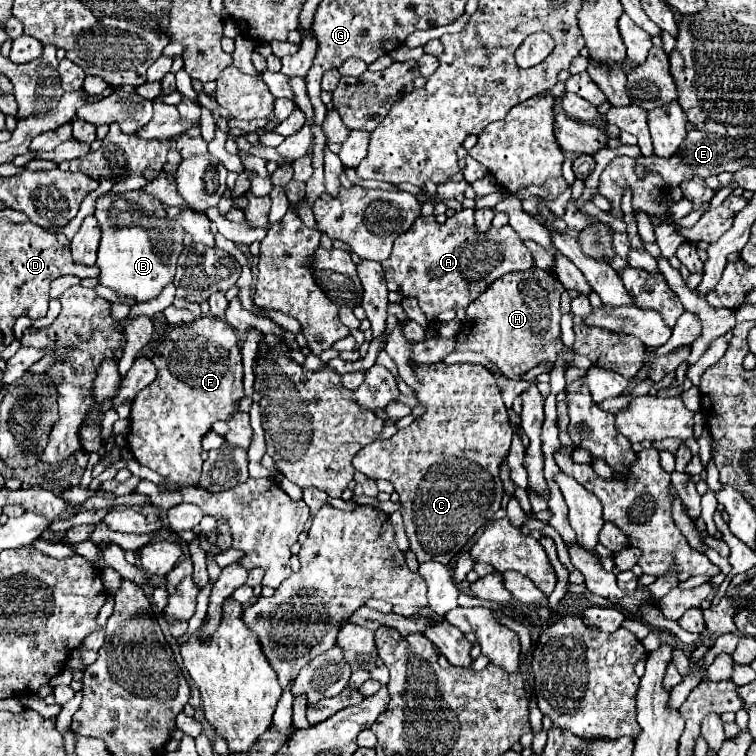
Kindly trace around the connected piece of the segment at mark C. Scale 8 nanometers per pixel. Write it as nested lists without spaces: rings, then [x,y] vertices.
[[[398,325],[390,337],[388,337],[388,343],[386,343],[386,353],[394,359],[396,367],[398,367],[398,373],[400,377],[406,381],[406,385],[410,385],[414,389],[414,395],[418,399],[418,403],[426,409],[420,417],[414,419],[414,423],[410,423],[406,429],[398,429],[396,435],[392,435],[390,439],[384,439],[384,441],[374,441],[370,443],[368,447],[362,447],[362,451],[358,451],[358,455],[352,459],[352,465],[356,467],[356,471],[362,471],[366,473],[368,477],[372,479],[386,479],[394,485],[394,489],[398,491],[400,495],[400,503],[402,503],[402,517],[404,517],[404,527],[406,527],[406,535],[408,535],[408,541],[410,541],[410,547],[412,551],[416,553],[418,561],[428,561],[428,559],[434,559],[434,561],[440,561],[442,565],[446,565],[456,553],[460,553],[468,539],[482,527],[486,525],[492,515],[500,509],[500,501],[502,501],[502,481],[500,481],[500,463],[506,459],[508,451],[510,451],[510,441],[512,441],[512,427],[510,427],[510,419],[508,419],[508,411],[504,407],[504,401],[502,401],[502,391],[498,389],[496,385],[496,377],[482,365],[472,365],[472,363],[462,363],[462,365],[446,365],[446,363],[432,363],[431,365],[417,365],[410,366],[411,344],[404,339],[402,331],[400,331],[402,325]]]

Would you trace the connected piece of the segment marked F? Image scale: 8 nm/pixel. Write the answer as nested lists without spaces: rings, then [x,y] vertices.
[[[198,317],[188,325],[174,325],[168,327],[164,339],[160,341],[152,363],[156,365],[158,377],[138,391],[132,411],[130,411],[130,425],[126,433],[126,443],[134,459],[164,479],[178,485],[178,489],[186,489],[198,483],[202,471],[202,439],[206,431],[212,429],[212,423],[220,419],[230,419],[234,415],[238,401],[244,397],[242,391],[242,355],[238,349],[238,335],[234,329],[216,317]]]

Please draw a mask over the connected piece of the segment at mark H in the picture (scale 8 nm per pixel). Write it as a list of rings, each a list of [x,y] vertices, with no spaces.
[[[532,267],[530,271],[514,271],[514,273],[506,273],[500,279],[496,279],[478,299],[474,299],[466,313],[466,321],[462,323],[462,329],[458,333],[458,347],[456,351],[476,351],[482,353],[486,359],[490,359],[506,377],[518,381],[522,377],[522,373],[526,373],[528,369],[536,367],[538,363],[550,363],[554,365],[556,361],[556,353],[564,353],[564,363],[568,365],[568,361],[572,361],[574,351],[566,351],[560,345],[560,295],[564,293],[562,283],[558,283],[558,279],[538,267]]]

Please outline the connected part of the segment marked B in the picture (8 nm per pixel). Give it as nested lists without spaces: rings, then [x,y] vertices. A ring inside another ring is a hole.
[[[144,191],[102,195],[96,201],[94,217],[102,231],[96,259],[100,285],[112,289],[120,297],[132,297],[136,303],[158,297],[162,289],[174,281],[176,261],[184,251],[186,231],[166,215],[158,199]]]

